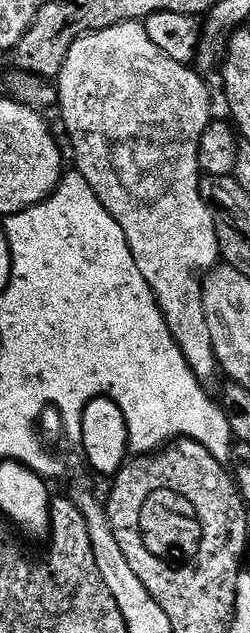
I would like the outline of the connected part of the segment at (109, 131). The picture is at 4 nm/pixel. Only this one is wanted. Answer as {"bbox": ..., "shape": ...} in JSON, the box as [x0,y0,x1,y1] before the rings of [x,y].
{"bbox":[58,22,222,385],"shape":[[[143,22],[119,23],[110,29],[102,29],[95,31],[92,35],[84,35],[78,41],[74,41],[74,45],[70,45],[70,53],[66,53],[66,61],[58,76],[58,110],[60,109],[60,115],[64,118],[64,127],[68,130],[72,151],[76,154],[75,170],[79,171],[82,177],[86,177],[86,181],[90,181],[90,189],[94,189],[98,201],[102,201],[102,205],[110,213],[110,217],[114,217],[114,221],[118,221],[118,225],[122,225],[122,233],[126,233],[130,253],[134,253],[134,261],[138,261],[138,269],[142,272],[142,277],[146,277],[146,285],[150,285],[150,289],[162,309],[162,317],[166,317],[166,325],[170,329],[174,341],[182,349],[182,353],[186,357],[190,369],[198,377],[198,381],[208,385],[211,384],[211,379],[218,375],[220,362],[216,360],[214,341],[210,341],[210,325],[206,325],[206,309],[202,305],[202,273],[207,273],[217,266],[221,262],[222,256],[218,233],[214,229],[214,217],[210,213],[206,201],[202,201],[200,196],[202,172],[198,161],[198,145],[202,141],[202,133],[206,133],[209,123],[214,119],[212,95],[208,92],[203,77],[199,75],[201,72],[192,70],[196,69],[187,63],[179,63],[166,57],[166,53],[162,53],[162,49],[158,49],[158,45],[154,45],[154,41],[150,41],[150,37],[146,37]]]}

